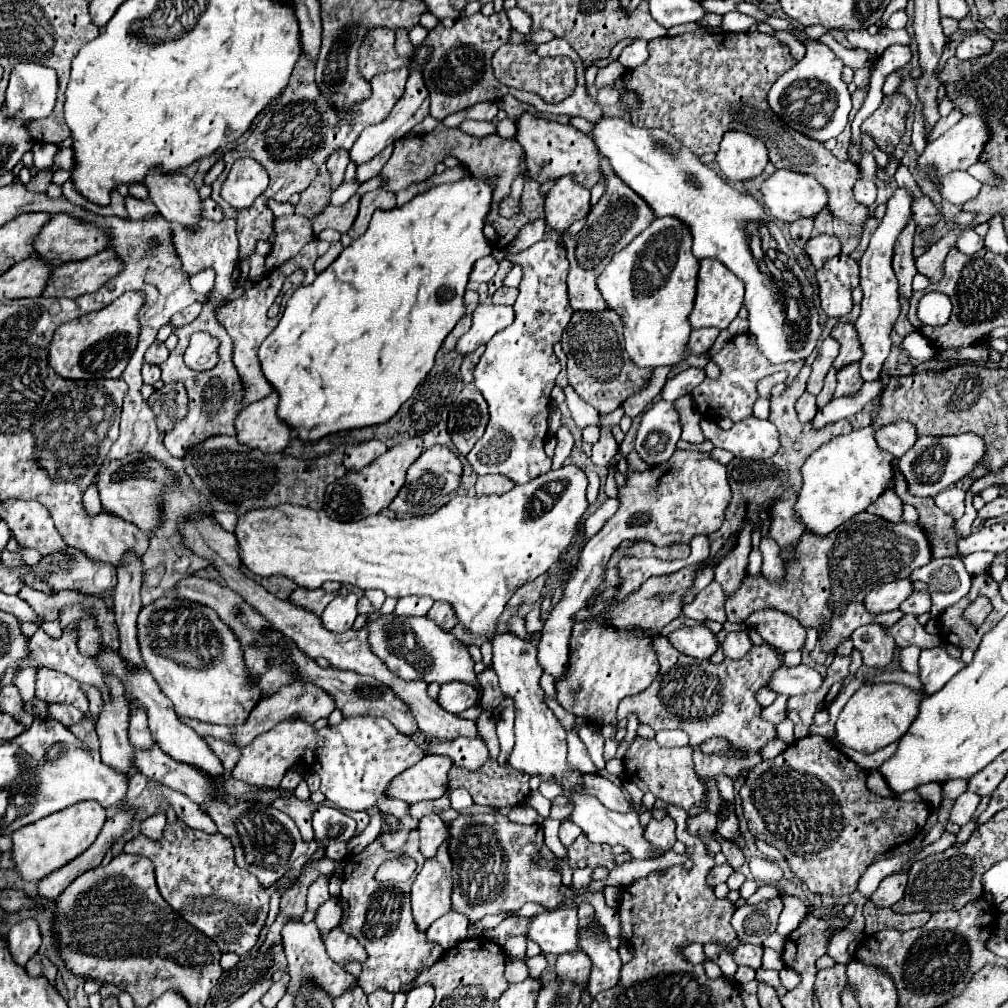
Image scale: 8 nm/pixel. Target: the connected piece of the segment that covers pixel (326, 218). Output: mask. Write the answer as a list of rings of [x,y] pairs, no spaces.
[[[354,194],[340,208],[334,208],[328,204],[324,208],[324,212],[312,220],[314,222],[314,236],[318,236],[326,228],[332,228],[332,230],[338,230],[340,234],[346,234],[358,216],[358,202],[360,202],[360,196]]]

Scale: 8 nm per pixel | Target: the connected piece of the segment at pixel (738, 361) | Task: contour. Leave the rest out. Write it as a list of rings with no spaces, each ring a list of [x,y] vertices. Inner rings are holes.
[[[748,332],[734,336],[718,354],[712,356],[712,360],[720,368],[720,376],[716,380],[704,378],[704,382],[698,388],[694,388],[692,396],[694,396],[696,408],[702,414],[702,418],[712,418],[712,420],[732,418],[734,422],[740,422],[740,420],[744,420],[746,416],[752,414],[752,406],[758,398],[756,384],[758,384],[760,378],[764,378],[768,374],[774,374],[778,370],[786,370],[790,374],[790,378],[794,380],[796,374],[800,372],[800,368],[804,366],[804,362],[788,362],[788,364],[782,364],[782,366],[770,364],[766,360],[766,356],[762,356],[758,352],[758,346],[754,344],[754,336],[748,334]]]

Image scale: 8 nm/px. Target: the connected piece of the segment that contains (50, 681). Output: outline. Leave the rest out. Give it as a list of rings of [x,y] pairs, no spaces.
[[[40,668],[38,670],[38,680],[36,680],[36,698],[44,700],[48,704],[52,702],[62,702],[62,704],[72,704],[84,714],[88,712],[88,698],[78,686],[78,682],[62,672],[50,670],[50,668]]]

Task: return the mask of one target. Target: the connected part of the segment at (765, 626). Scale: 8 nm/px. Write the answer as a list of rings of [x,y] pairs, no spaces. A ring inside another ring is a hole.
[[[758,610],[750,618],[746,618],[746,626],[756,630],[770,646],[780,650],[788,650],[788,646],[804,646],[802,644],[802,630],[804,628],[790,628],[798,622],[788,622],[790,616],[778,610]],[[798,634],[798,636],[794,636]],[[792,638],[792,640],[790,640]]]

